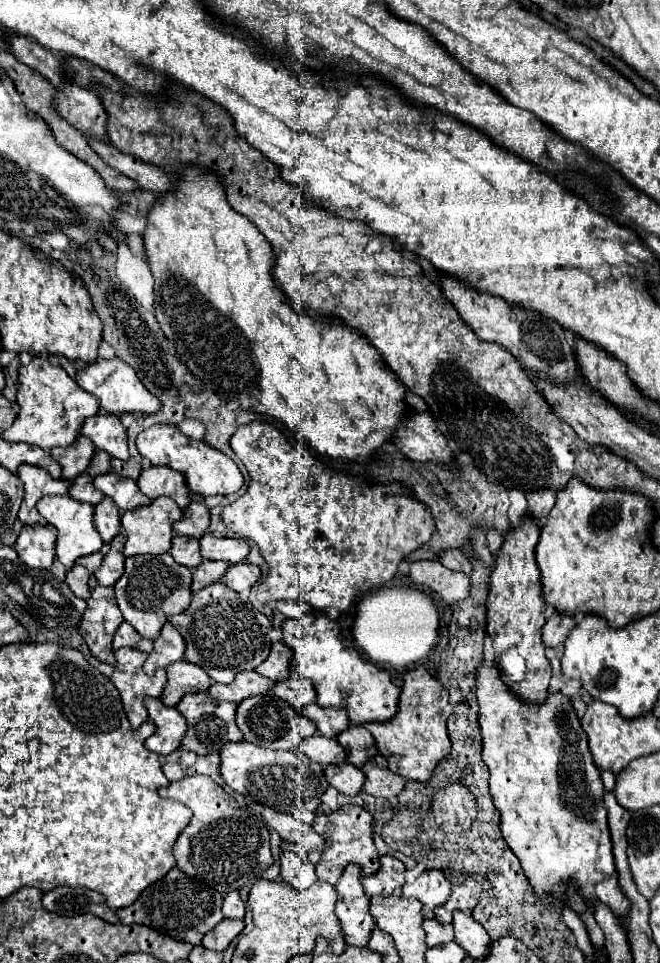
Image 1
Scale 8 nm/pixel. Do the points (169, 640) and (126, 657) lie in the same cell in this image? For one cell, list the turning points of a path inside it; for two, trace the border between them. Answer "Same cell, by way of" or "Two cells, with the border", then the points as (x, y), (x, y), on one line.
Two cells, with the border (148, 655), (147, 661), (144, 663), (143, 666), (143, 670), (149, 676), (155, 674), (155, 672), (158, 669), (166, 669)

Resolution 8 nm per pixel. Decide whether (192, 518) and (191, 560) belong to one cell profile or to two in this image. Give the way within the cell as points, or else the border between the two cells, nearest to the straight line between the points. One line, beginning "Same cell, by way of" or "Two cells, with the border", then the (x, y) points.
Two cells, with the border (174, 535), (192, 536), (193, 538), (197, 538), (197, 540), (200, 540)

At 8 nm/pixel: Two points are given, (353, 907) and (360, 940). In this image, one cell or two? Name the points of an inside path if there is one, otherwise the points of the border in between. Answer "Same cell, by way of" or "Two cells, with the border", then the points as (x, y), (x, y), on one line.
Same cell, by way of (358, 936)

